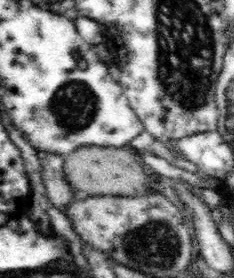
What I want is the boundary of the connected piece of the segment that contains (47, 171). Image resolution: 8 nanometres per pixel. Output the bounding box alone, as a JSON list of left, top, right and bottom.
[37,152,78,219]

